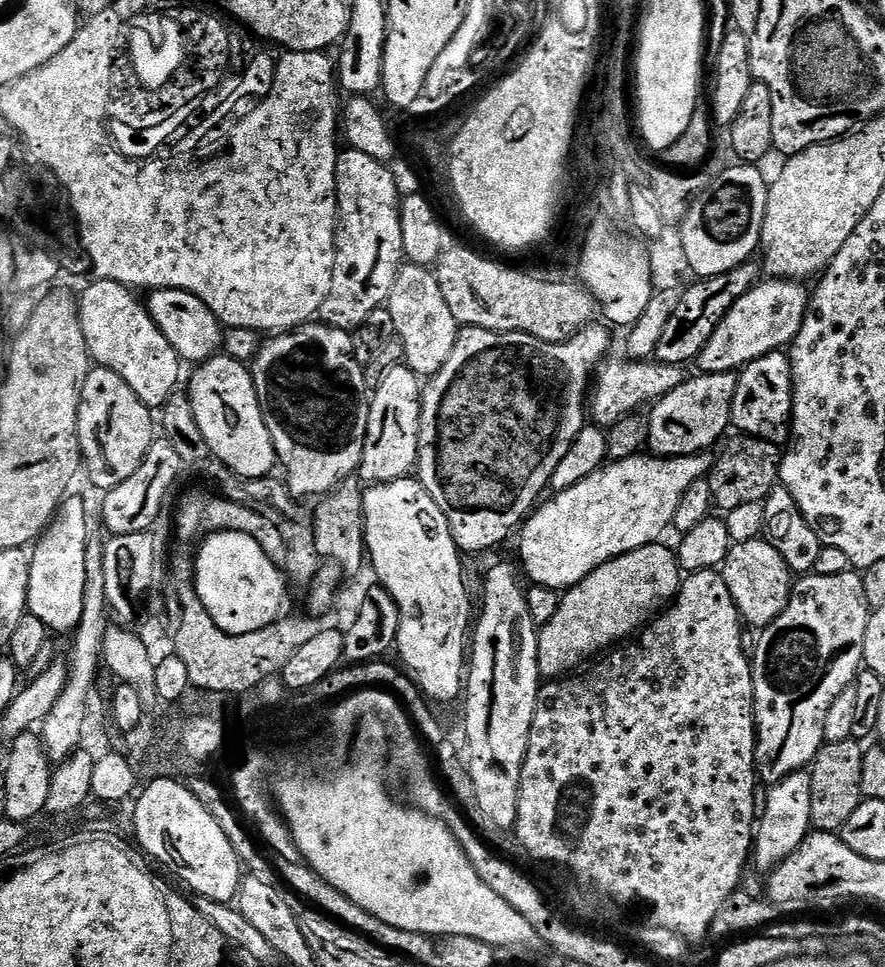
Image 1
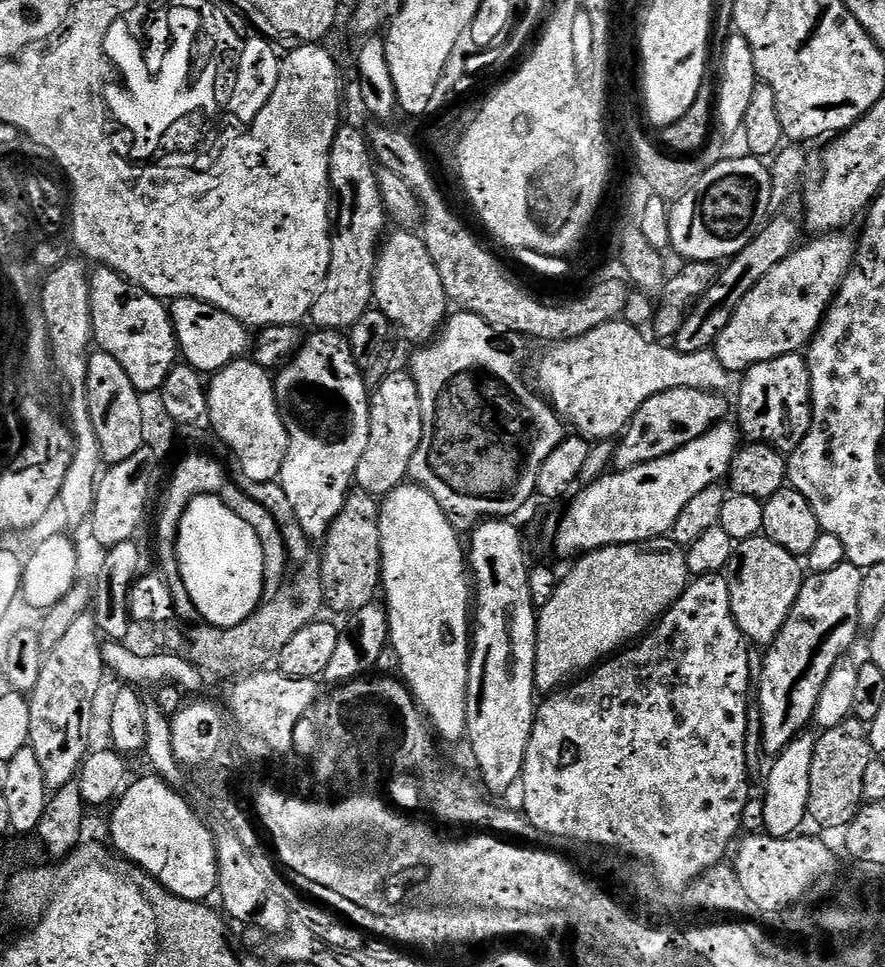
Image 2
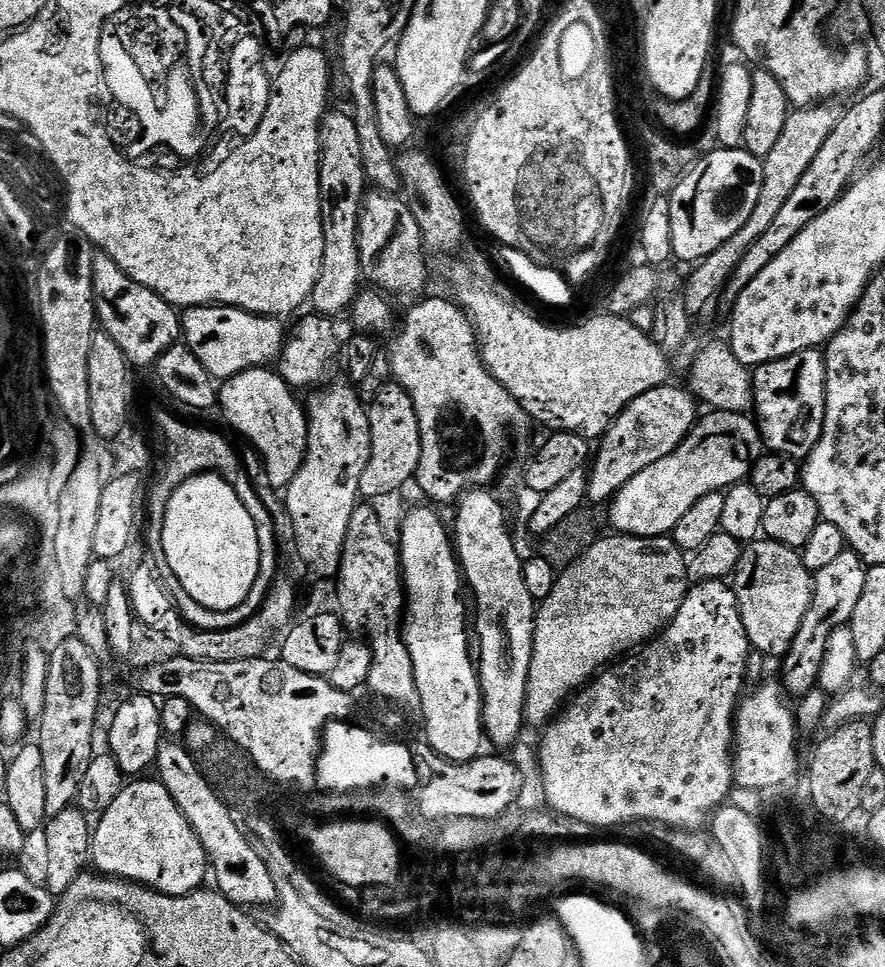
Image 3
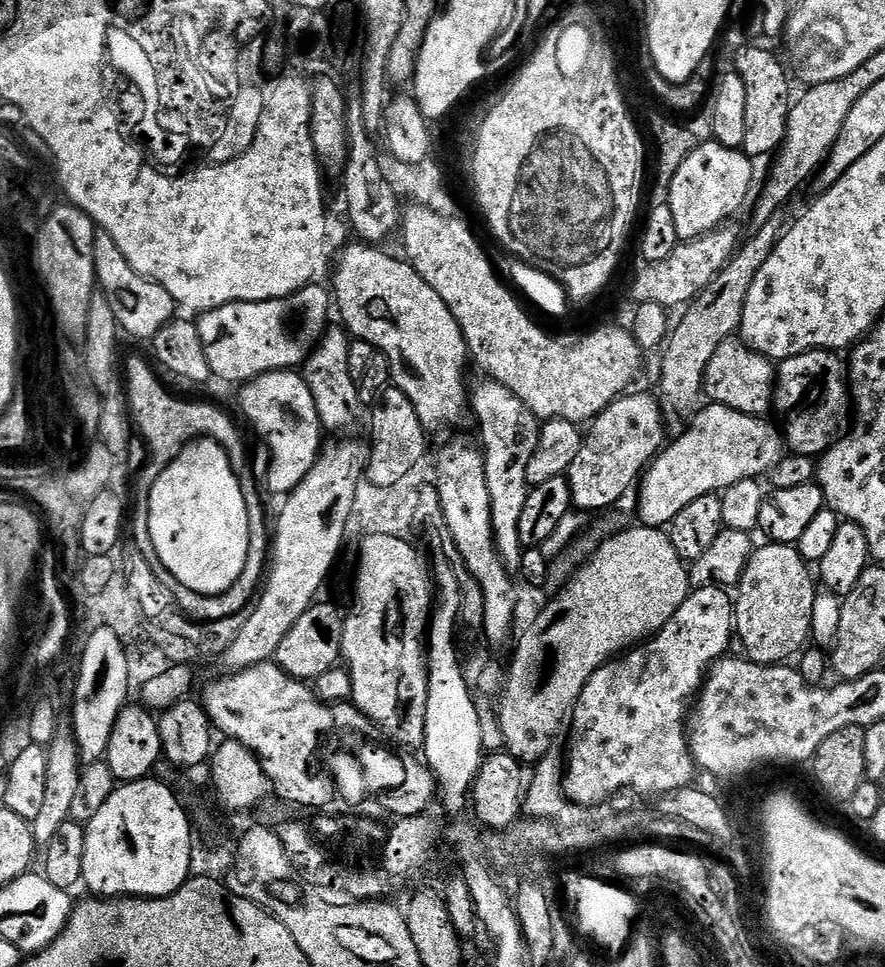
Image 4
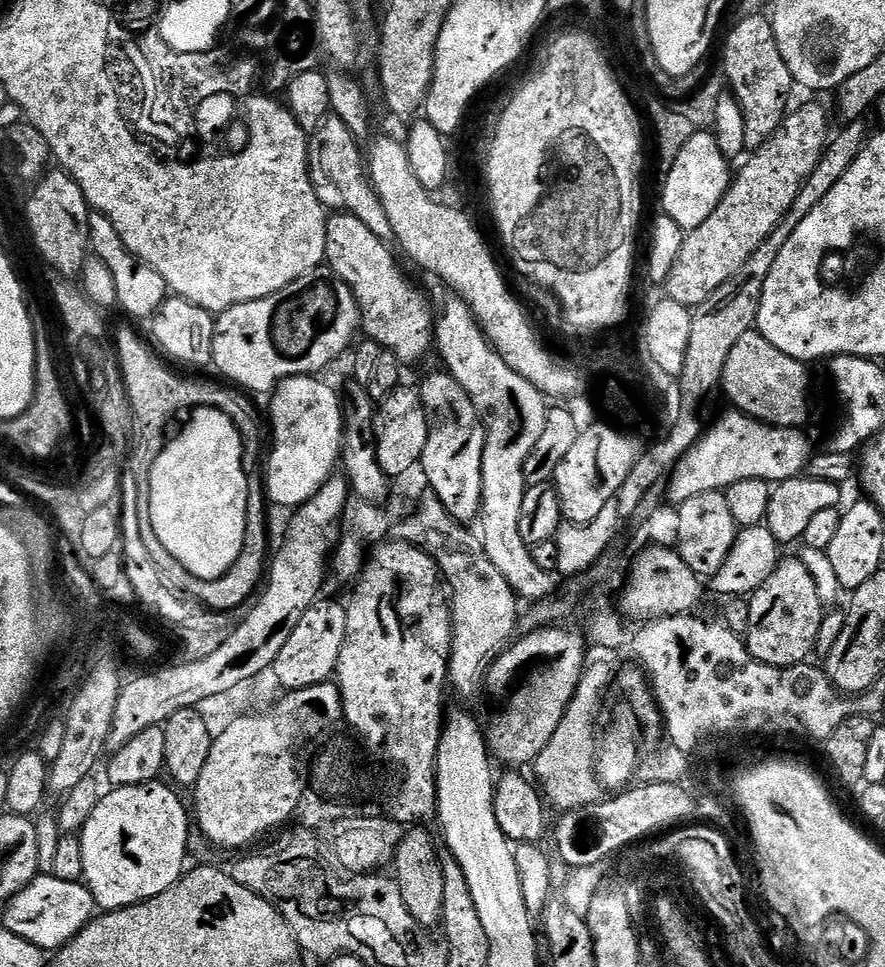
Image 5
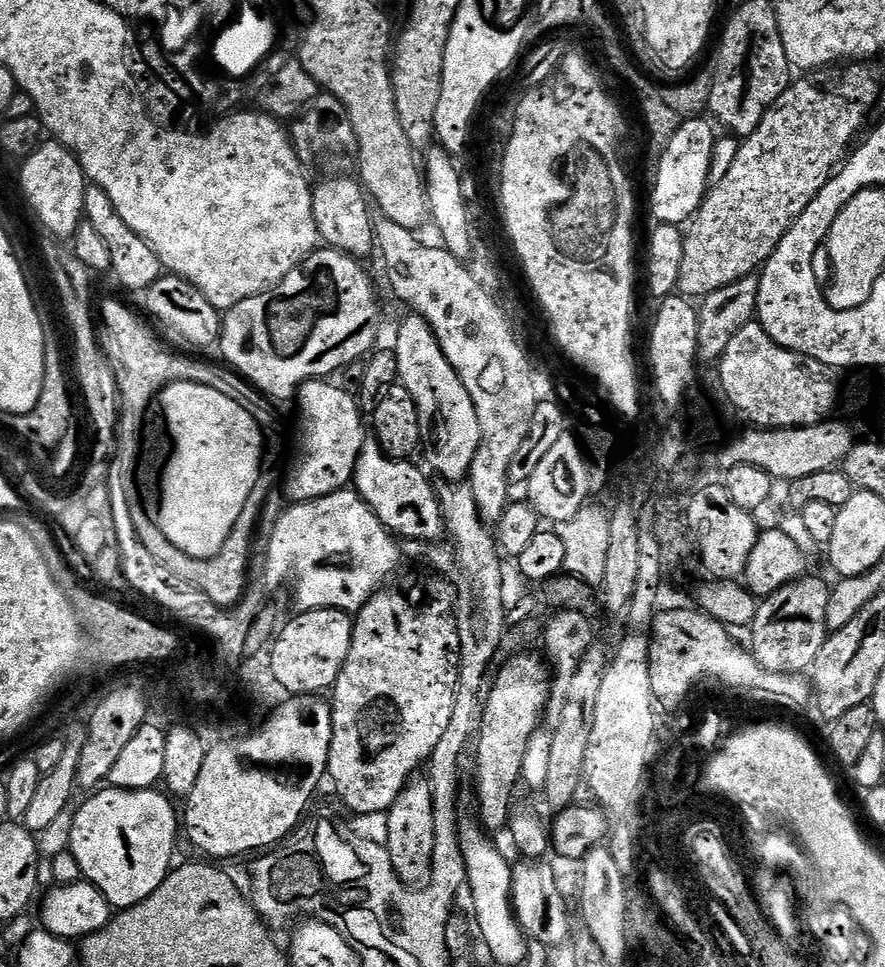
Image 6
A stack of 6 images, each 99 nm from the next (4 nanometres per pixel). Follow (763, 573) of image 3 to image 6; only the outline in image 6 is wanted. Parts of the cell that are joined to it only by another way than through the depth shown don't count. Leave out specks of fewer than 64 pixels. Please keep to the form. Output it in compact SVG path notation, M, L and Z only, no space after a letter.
M805 575L786 587L780 587L757 605L755 620L750 626L750 650L757 662L770 673L801 674L809 671L828 640L826 609L831 585L812 575Z

